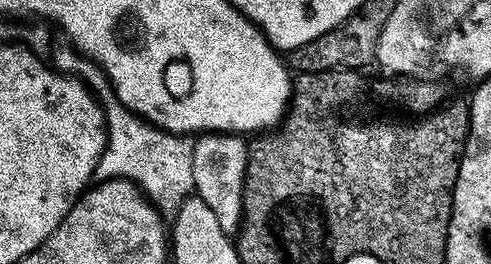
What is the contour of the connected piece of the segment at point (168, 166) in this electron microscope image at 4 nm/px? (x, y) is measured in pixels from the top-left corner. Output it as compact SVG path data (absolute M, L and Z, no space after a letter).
M59 38L54 41L49 60L56 72L66 72L82 80L103 106L107 122L107 142L106 149L95 167L94 177L101 182L115 179L132 180L143 189L144 195L164 217L174 217L186 197L194 193L194 141L184 135L158 128L135 112L129 111L120 100L114 98L111 79L97 64L76 51L66 39Z

